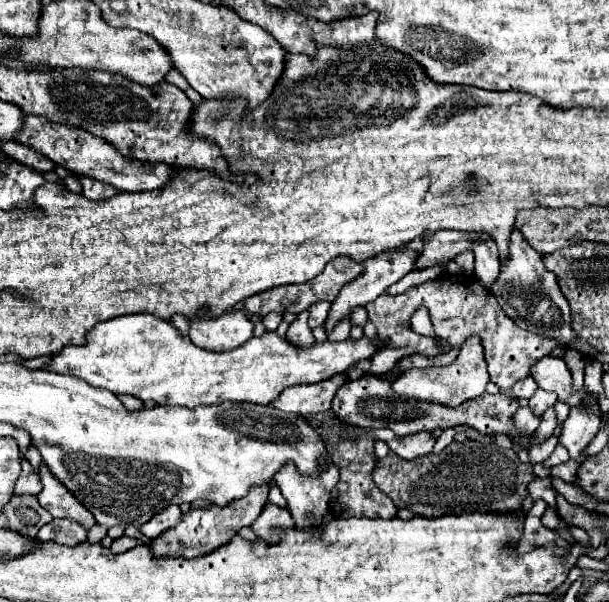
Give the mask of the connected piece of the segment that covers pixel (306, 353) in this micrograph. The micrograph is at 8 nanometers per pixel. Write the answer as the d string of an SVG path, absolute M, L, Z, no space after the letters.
M135 314L99 322L89 334L83 346L65 346L55 354L43 370L57 374L71 374L87 380L91 386L111 390L113 394L129 394L143 402L155 402L159 406L215 406L225 400L269 404L285 388L297 384L315 384L345 372L349 366L363 358L371 358L385 344L369 338L353 342L323 342L311 348L295 348L275 332L265 332L261 338L253 336L243 346L213 354L195 346L189 336L183 336L173 324L163 322L151 314Z

